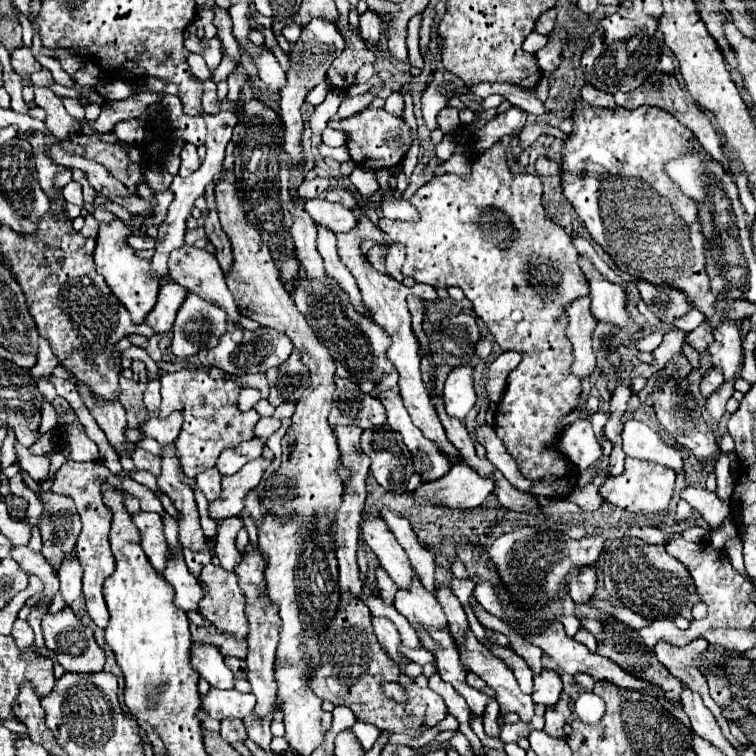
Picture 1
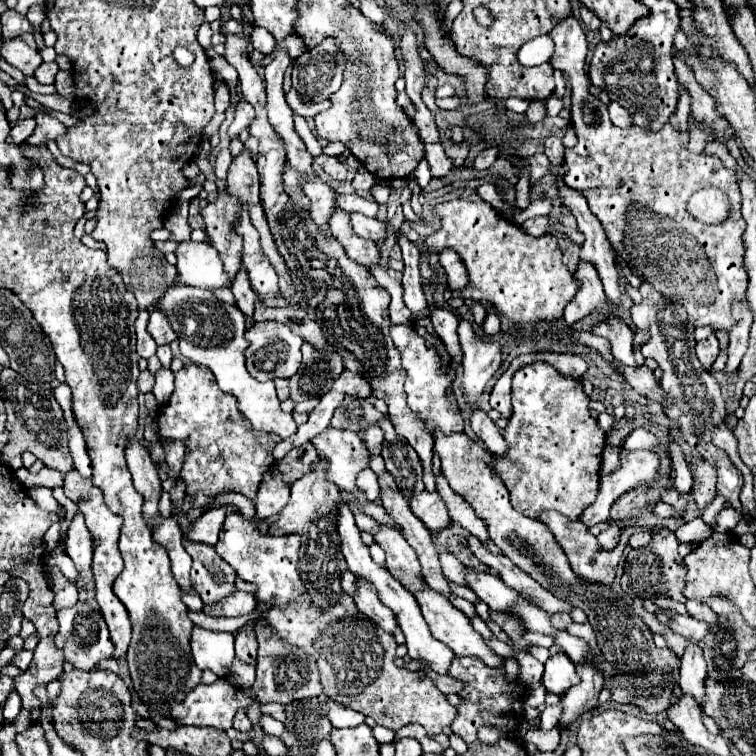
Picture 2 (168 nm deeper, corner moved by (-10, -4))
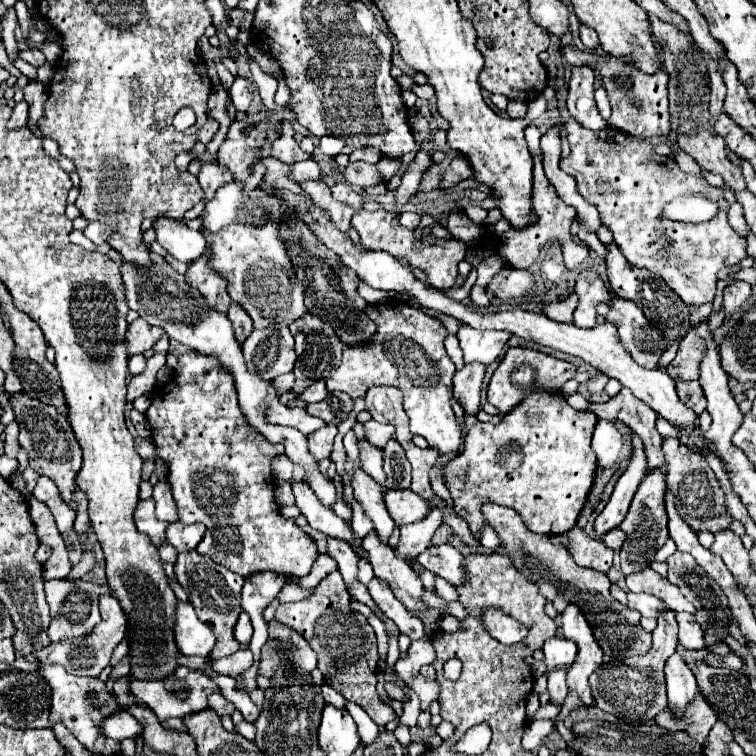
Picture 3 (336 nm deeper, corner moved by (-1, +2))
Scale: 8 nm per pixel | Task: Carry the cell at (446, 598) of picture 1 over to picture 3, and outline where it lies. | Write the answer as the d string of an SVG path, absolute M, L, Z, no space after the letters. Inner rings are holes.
M367 440L359 442L359 458L361 458L361 468L383 486L385 482L385 472L383 472L383 450L369 444Z

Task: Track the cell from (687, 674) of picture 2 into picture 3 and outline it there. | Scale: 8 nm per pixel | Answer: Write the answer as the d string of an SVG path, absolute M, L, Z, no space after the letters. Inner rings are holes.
M679 612L677 614L677 624L679 624L679 642L685 648L689 648L689 650L705 648L705 632L697 624L697 620L695 620L693 614Z

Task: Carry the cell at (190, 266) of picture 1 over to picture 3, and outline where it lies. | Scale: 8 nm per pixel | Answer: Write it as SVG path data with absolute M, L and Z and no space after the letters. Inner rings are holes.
M155 218L153 228L157 232L157 242L179 262L193 264L205 250L205 236L199 230L187 228L183 220Z

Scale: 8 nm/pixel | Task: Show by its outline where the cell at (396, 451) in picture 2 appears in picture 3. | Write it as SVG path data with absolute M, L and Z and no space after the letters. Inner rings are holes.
M391 438L389 444L383 448L383 460L385 460L383 468L385 468L385 474L387 474L385 488L387 490L409 488L409 484L411 484L411 464L405 458L405 452L399 446L397 440Z

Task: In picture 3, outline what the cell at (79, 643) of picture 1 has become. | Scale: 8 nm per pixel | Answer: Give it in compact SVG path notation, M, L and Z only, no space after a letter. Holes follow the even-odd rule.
M49 580L49 582L45 582L45 594L47 594L47 604L51 608L49 638L53 642L85 636L85 634L93 632L95 624L101 622L97 606L99 606L99 596L107 594L105 586L85 582L85 580Z

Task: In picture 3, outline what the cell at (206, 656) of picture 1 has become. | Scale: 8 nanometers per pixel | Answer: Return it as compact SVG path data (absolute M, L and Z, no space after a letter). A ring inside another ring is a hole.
M177 602L175 608L175 644L185 656L209 656L215 636L195 614L189 602Z

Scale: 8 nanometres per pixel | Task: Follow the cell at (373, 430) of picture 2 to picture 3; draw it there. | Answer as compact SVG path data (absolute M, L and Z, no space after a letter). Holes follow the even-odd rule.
M369 420L363 426L365 426L365 438L371 444L379 446L379 448L383 448L393 438L393 432L395 432L395 426L391 426L391 424L379 424L375 420Z

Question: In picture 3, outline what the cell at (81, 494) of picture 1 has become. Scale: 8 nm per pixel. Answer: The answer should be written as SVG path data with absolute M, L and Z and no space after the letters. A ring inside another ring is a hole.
M101 596L99 610L101 610L101 622L93 628L91 634L65 642L51 642L43 650L35 652L35 658L41 664L59 664L73 676L99 676L101 670L109 664L115 646L125 638L125 628L127 628L127 618L115 598Z

